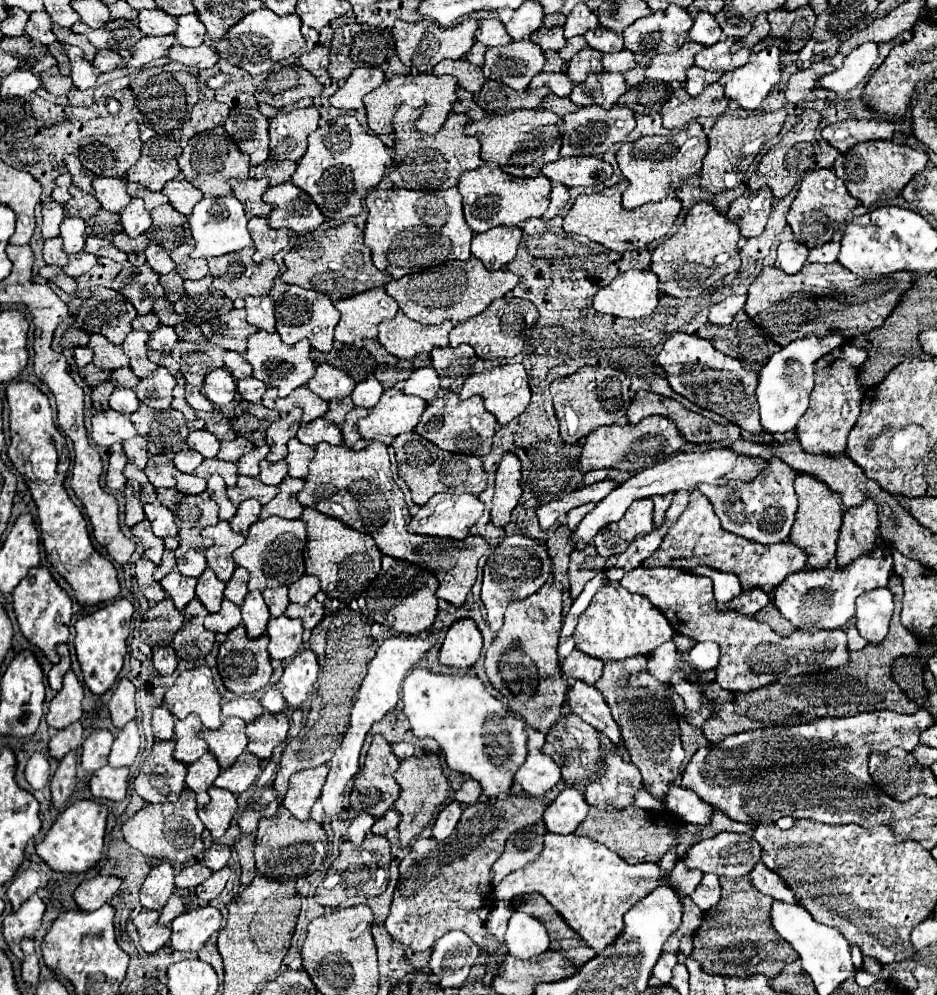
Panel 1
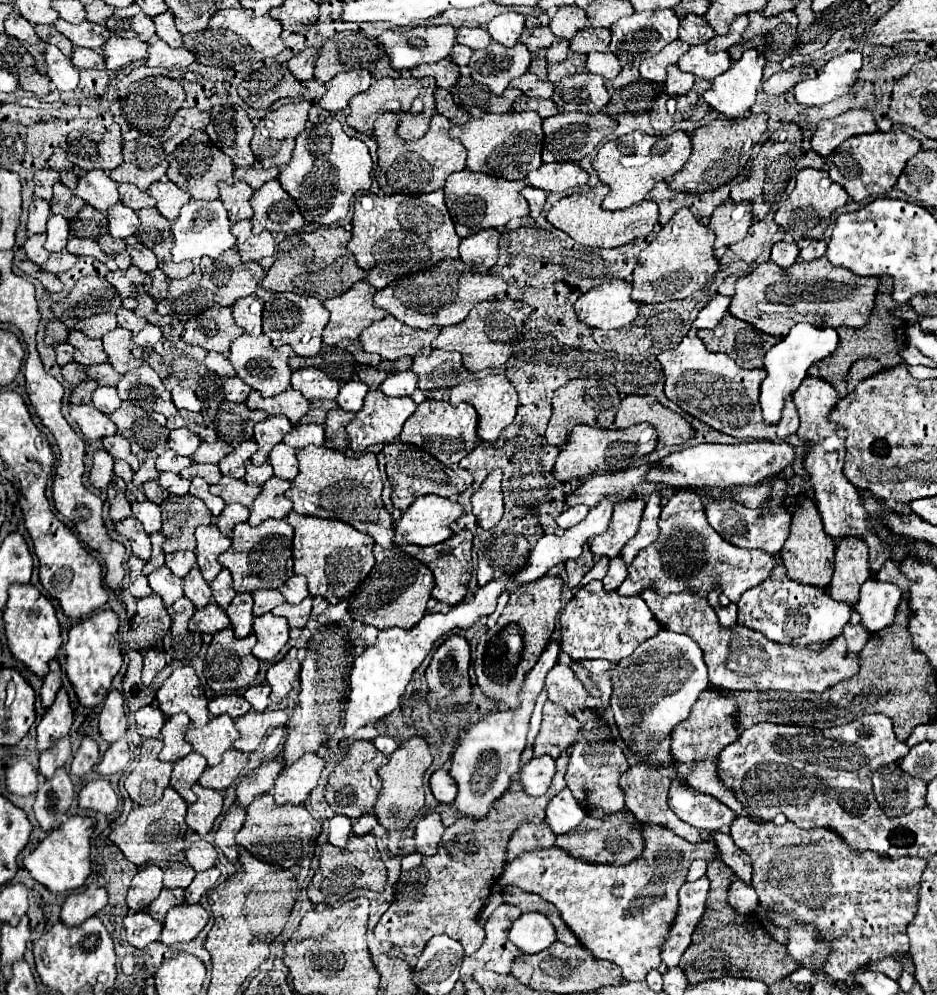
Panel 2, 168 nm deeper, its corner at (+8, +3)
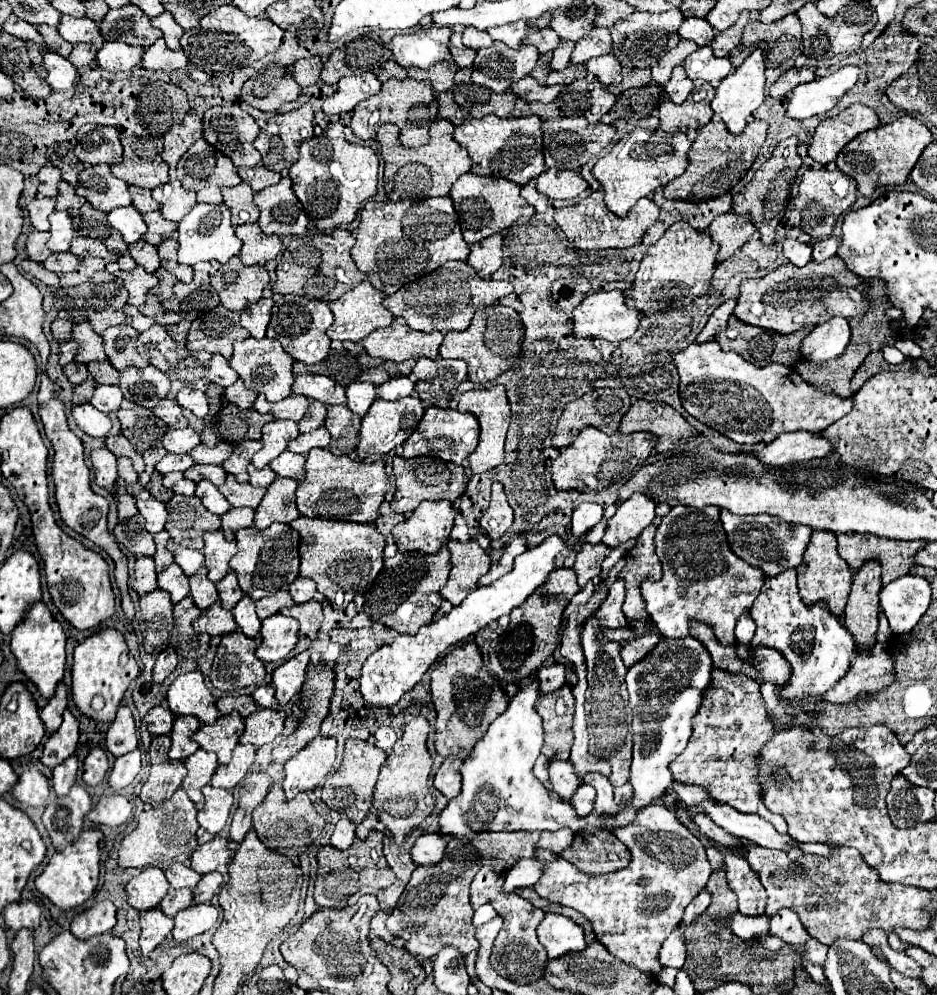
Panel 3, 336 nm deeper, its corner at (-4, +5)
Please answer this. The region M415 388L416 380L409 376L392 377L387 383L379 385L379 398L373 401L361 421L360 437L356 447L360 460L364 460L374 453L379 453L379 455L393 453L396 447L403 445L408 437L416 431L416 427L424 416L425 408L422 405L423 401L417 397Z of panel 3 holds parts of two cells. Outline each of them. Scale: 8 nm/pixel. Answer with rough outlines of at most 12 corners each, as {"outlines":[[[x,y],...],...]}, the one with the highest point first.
{"outlines":[[[392,377],[379,398],[397,401],[415,394],[415,378]],[[416,393],[376,398],[361,421],[359,459],[393,453],[424,416]]]}

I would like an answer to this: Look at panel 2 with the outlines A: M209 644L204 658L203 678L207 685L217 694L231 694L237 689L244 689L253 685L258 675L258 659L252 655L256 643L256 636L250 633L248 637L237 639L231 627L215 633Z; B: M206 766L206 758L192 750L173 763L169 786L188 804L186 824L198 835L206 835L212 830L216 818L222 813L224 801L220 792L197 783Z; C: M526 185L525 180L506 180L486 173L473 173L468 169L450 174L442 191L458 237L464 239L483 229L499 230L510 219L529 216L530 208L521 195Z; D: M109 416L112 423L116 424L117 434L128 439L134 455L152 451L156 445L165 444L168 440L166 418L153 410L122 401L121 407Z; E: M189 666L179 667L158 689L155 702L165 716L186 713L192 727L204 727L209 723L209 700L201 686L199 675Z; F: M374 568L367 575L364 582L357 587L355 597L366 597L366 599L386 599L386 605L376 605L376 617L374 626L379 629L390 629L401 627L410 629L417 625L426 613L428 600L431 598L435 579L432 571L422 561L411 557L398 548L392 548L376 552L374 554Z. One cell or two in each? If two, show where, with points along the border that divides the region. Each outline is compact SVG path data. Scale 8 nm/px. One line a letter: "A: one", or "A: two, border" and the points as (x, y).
A: one
B: two, border (196, 783), (191, 787), (191, 791), (196, 796), (196, 799), (188, 804)
C: one
D: one
E: one
F: one

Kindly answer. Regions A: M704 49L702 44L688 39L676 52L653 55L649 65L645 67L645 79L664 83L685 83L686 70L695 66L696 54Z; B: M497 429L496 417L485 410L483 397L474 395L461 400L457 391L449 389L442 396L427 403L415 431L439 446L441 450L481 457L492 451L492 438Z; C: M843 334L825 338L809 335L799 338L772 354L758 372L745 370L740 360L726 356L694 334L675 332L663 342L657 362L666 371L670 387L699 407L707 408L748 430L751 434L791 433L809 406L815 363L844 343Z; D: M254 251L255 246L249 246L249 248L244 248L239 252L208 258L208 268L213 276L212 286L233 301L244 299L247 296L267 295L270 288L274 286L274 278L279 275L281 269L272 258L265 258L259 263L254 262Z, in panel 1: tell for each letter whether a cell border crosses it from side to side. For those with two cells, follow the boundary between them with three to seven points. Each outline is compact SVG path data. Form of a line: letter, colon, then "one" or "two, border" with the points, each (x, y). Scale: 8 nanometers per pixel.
A: one
B: one
C: two, border (757, 372), (754, 395), (758, 406), (760, 425), (765, 431)
D: one

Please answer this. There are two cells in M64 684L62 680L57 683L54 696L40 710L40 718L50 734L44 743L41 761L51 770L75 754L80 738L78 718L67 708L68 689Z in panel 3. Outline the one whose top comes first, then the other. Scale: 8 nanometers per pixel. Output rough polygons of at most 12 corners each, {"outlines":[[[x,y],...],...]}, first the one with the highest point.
{"outlines":[[[62,680],[54,696],[40,710],[49,734],[60,728],[68,706],[68,689]],[[64,710],[60,728],[50,734],[41,756],[56,765],[75,754],[78,718]]]}

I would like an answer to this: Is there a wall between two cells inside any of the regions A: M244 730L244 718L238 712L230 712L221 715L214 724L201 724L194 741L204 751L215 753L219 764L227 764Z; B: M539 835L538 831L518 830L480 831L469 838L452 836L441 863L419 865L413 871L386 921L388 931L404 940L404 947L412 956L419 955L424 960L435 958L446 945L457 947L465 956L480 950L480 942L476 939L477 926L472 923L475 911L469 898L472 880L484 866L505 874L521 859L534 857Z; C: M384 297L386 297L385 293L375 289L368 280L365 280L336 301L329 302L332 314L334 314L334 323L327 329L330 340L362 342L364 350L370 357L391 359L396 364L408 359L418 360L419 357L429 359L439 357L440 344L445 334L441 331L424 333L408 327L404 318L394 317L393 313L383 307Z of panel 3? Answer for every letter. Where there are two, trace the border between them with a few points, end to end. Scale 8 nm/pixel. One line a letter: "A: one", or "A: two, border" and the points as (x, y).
A: one
B: one
C: two, border (395, 317), (389, 324), (375, 328), (360, 341)

